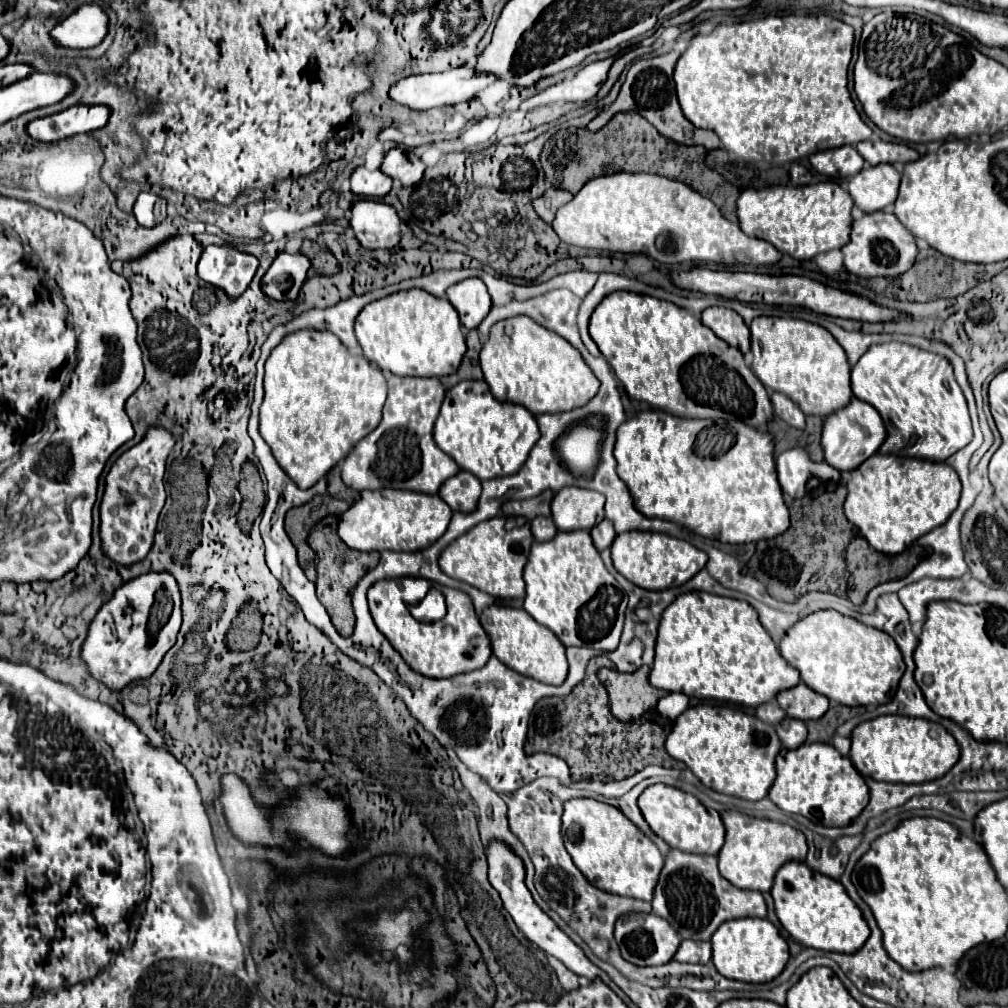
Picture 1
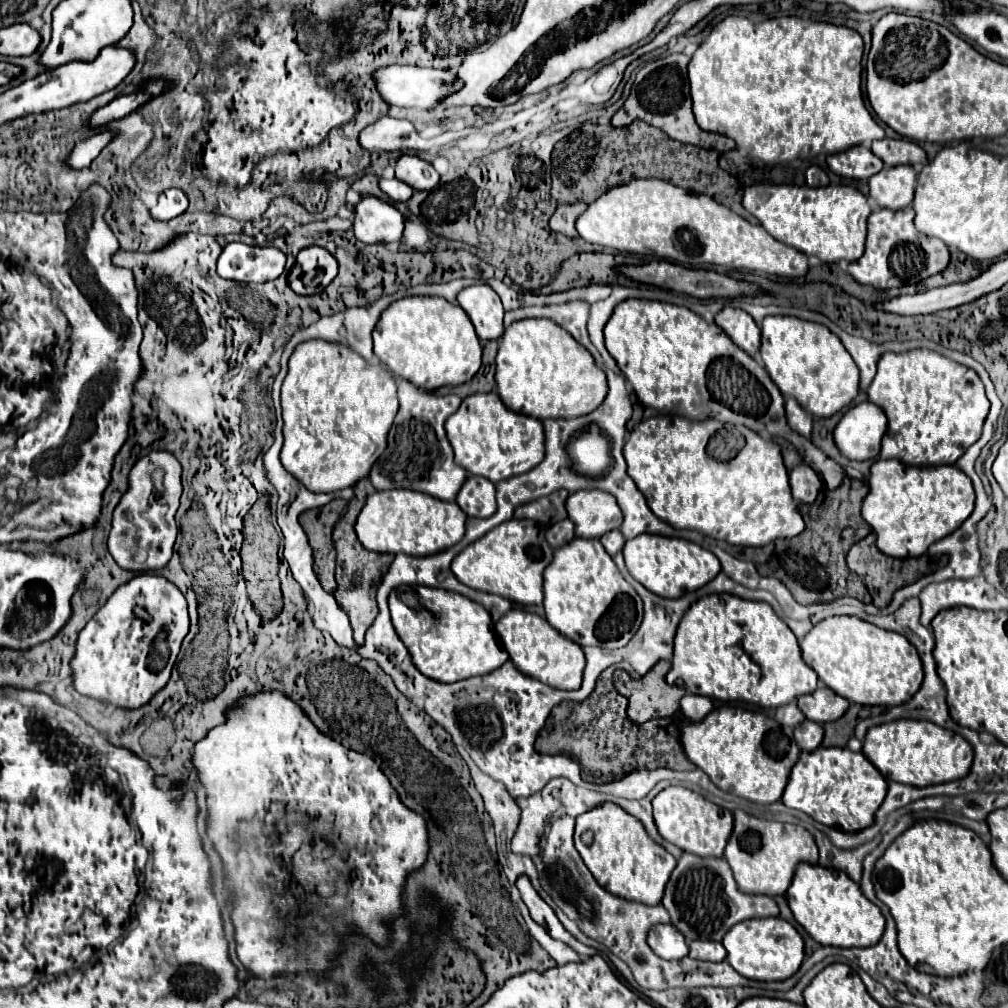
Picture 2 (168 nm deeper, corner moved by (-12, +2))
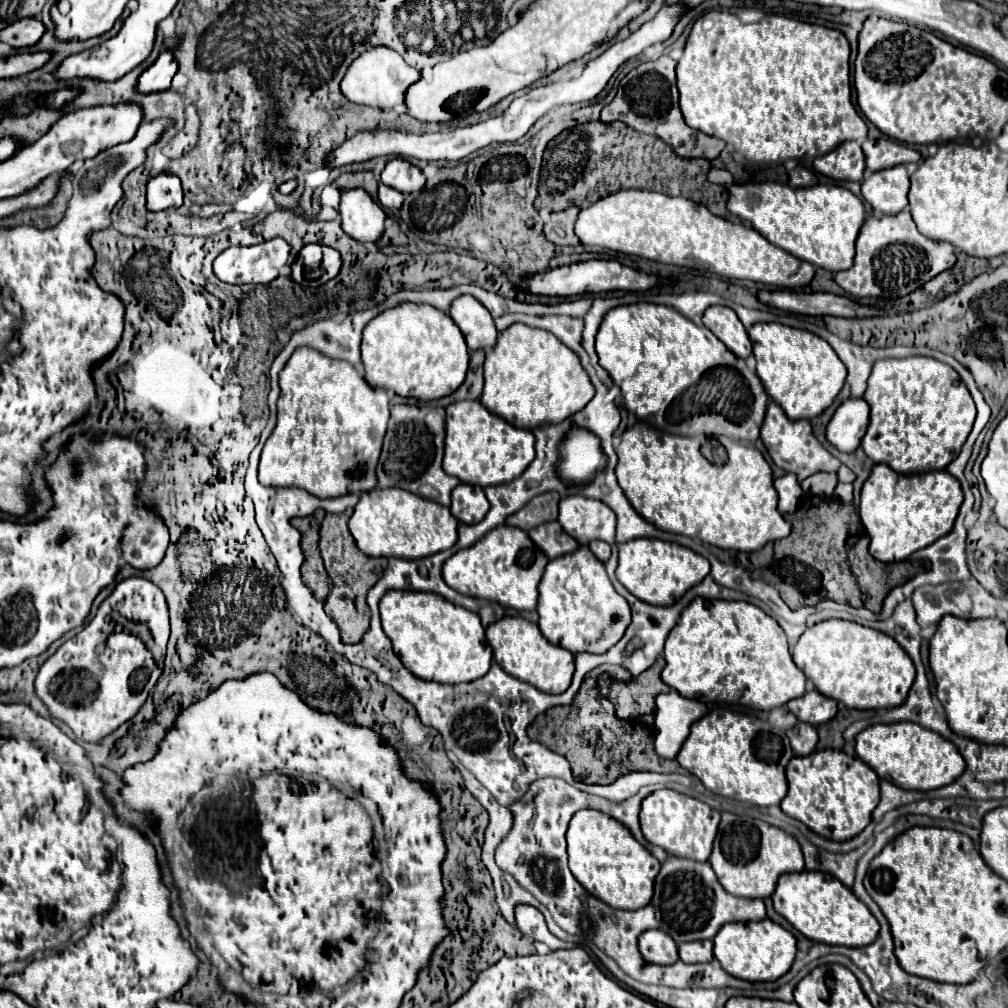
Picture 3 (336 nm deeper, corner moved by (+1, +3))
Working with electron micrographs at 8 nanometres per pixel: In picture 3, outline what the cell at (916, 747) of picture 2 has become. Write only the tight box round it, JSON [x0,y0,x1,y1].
[856,722,966,790]

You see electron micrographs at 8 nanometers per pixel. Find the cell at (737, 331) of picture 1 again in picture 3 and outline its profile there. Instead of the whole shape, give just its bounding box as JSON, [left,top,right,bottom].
[702,306,752,358]

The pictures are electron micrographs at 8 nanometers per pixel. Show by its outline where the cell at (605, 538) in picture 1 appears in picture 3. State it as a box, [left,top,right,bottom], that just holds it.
[588,540,610,562]

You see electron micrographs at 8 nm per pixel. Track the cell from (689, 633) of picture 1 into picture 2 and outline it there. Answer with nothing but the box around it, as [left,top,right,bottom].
[667,593,817,709]

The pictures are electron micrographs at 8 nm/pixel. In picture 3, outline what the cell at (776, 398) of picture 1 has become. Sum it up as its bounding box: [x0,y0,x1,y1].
[760,400,840,482]

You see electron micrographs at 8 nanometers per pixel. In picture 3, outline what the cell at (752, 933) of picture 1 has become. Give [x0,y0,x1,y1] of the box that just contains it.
[714,920,796,982]

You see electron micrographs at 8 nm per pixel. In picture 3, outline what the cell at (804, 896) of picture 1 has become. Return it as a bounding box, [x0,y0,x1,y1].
[772,872,878,946]

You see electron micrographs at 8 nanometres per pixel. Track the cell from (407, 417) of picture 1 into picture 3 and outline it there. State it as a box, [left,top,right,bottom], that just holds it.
[376,404,460,506]

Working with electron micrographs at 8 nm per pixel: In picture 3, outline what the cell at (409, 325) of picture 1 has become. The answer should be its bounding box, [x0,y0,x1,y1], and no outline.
[362,302,468,400]

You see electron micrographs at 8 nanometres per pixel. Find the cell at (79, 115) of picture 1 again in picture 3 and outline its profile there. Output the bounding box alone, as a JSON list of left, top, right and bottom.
[136,52,178,92]

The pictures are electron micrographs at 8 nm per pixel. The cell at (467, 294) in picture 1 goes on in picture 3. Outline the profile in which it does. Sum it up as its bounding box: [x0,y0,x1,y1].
[450,294,496,350]

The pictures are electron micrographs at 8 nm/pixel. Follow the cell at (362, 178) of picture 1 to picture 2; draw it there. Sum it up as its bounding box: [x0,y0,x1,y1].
[379,179,413,201]

